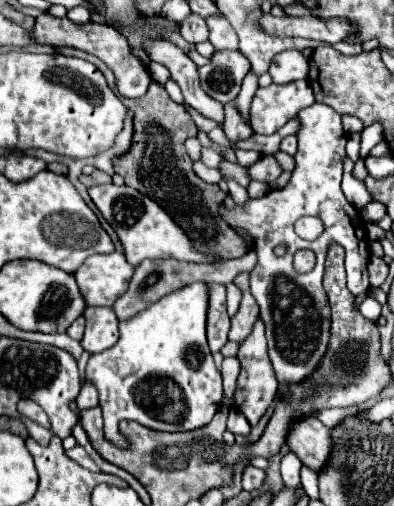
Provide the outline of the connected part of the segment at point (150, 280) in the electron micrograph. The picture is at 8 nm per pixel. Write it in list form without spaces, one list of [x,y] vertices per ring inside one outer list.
[[[247,252],[245,256],[237,258],[237,260],[221,260],[219,264],[195,264],[195,262],[179,262],[179,260],[143,260],[143,264],[139,264],[135,268],[135,274],[129,282],[129,288],[123,296],[117,298],[117,302],[113,304],[113,310],[117,314],[119,320],[129,320],[131,316],[135,316],[139,310],[155,304],[157,300],[161,300],[163,296],[171,294],[177,288],[189,286],[193,282],[219,282],[219,284],[229,284],[235,280],[235,276],[239,276],[241,272],[251,272],[255,266],[255,252]]]

